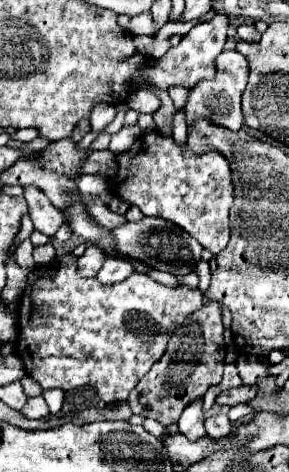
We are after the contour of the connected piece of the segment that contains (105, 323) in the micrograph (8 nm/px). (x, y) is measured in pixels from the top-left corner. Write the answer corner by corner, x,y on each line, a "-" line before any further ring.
63,253
55,259
55,265
31,269
17,309
17,355
21,357
27,375
43,389
59,387
69,391
93,385
97,387
99,399
107,405
127,401
139,379
147,375
153,363
165,353
169,335
173,335
175,327
181,327
181,323
203,305
201,291
193,291
187,285
175,289
165,287
141,273
133,273
129,279
105,287
103,283
97,283
97,279
81,279
77,275
77,259
79,257
73,253

